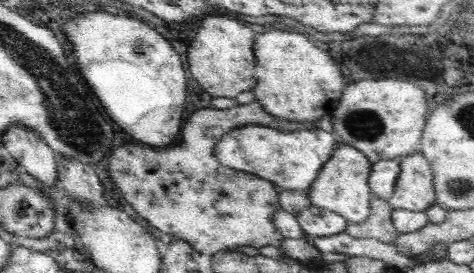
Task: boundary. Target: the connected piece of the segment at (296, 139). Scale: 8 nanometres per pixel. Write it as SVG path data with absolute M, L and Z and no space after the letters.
M246 125L242 130L227 132L217 142L216 157L228 168L251 172L274 182L280 190L308 192L324 164L334 158L332 154L336 154L339 144L333 131L321 128L280 131L260 125Z

